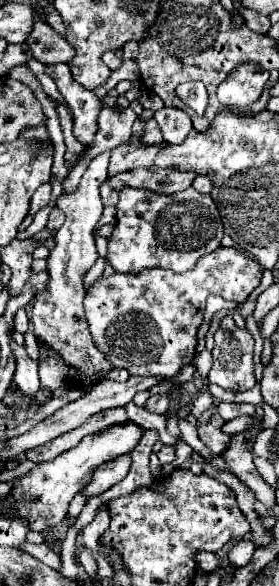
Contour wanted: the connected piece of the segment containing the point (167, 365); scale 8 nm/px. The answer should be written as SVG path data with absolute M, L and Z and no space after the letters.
M220 246L212 254L202 256L194 266L194 270L184 274L152 270L152 272L142 272L138 276L112 274L108 278L98 280L94 286L88 288L88 294L84 298L86 320L90 324L90 332L94 332L94 340L98 340L98 348L106 352L114 368L126 368L134 376L170 378L184 364L190 364L194 360L196 332L204 322L206 298L214 294L234 304L242 304L250 296L250 292L260 284L260 280L262 280L262 268L254 258L246 256L236 248Z

